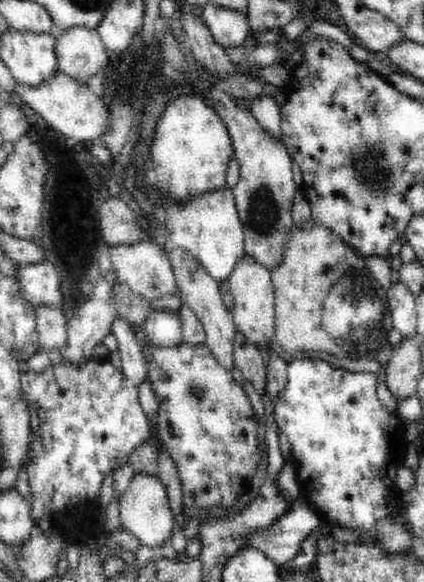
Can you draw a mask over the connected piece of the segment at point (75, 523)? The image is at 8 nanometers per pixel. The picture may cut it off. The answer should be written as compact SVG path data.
M96 359L85 361L80 369L74 370L66 360L58 365L48 365L42 373L27 370L22 372L21 385L25 404L36 403L40 421L38 435L32 431L33 444L30 447L30 460L26 475L30 486L30 497L33 519L37 522L43 513L51 513L54 529L65 534L68 539L75 538L81 544L92 545L100 530L98 511L94 505L100 493L102 481L112 469L114 472L129 461L134 449L141 448L150 441L150 429L146 412L139 402L138 386L125 380L123 370L112 363L96 363Z

